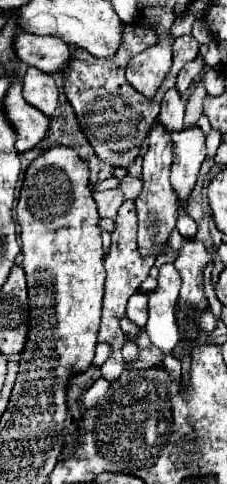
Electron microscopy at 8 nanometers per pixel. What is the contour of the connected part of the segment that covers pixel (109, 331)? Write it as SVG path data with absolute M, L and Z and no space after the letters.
M126 200L116 216L116 226L112 232L112 248L110 254L104 258L104 268L106 268L106 290L104 290L104 302L102 302L102 324L100 324L100 334L98 334L98 342L106 342L112 346L112 354L110 358L102 364L102 376L110 382L116 380L116 376L120 376L120 372L124 370L124 358L120 354L126 336L120 330L120 318L126 316L126 302L132 294L138 292L140 284L148 278L148 270L154 266L154 256L140 256L138 252L138 244L136 244L136 206L134 202Z

